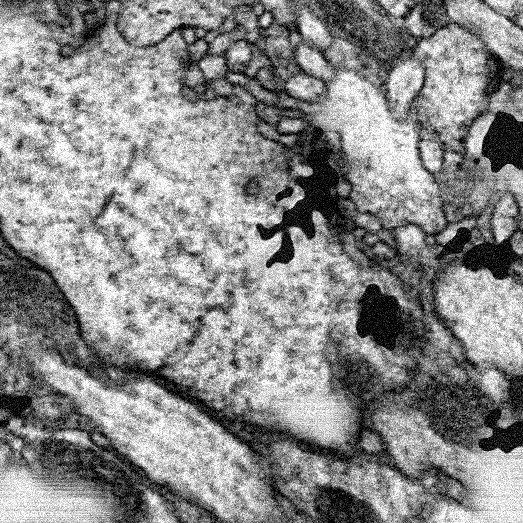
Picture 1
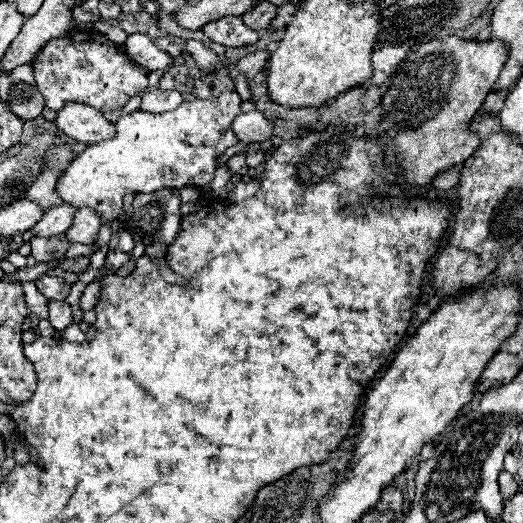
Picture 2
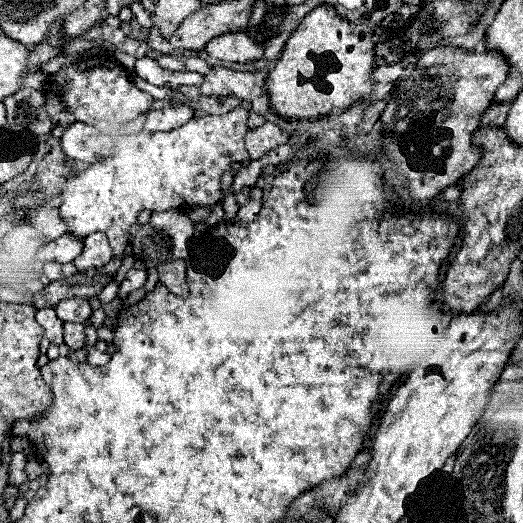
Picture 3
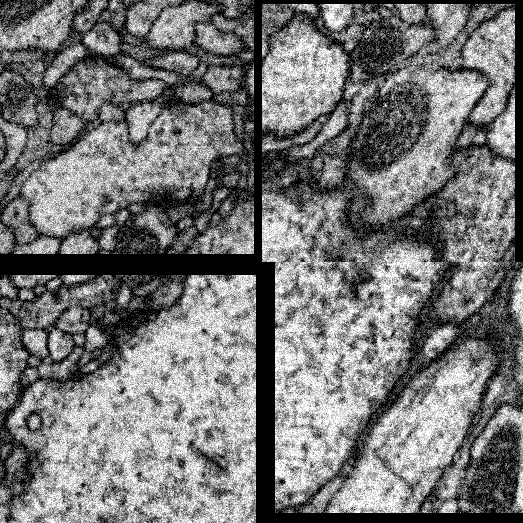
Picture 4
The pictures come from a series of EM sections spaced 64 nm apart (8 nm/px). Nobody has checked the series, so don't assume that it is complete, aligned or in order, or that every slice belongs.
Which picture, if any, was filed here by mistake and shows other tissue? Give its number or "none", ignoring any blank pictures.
none

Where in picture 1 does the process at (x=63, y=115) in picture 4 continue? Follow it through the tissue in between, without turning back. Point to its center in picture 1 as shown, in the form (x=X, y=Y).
(x=404, y=83)

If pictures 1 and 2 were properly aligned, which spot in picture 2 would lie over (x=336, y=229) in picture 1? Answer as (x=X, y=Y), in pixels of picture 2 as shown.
(x=232, y=201)

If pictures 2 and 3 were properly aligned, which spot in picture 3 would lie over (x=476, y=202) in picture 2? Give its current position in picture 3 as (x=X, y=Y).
(x=489, y=207)

